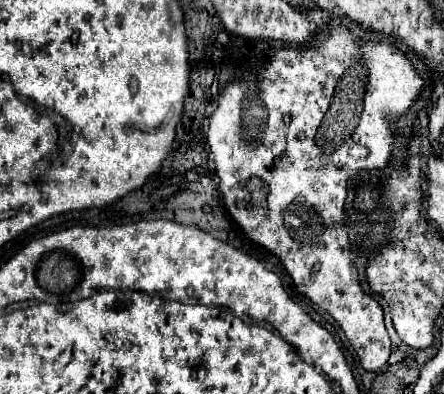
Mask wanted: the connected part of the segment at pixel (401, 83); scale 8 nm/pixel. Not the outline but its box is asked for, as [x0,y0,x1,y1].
[207,27,425,371]

